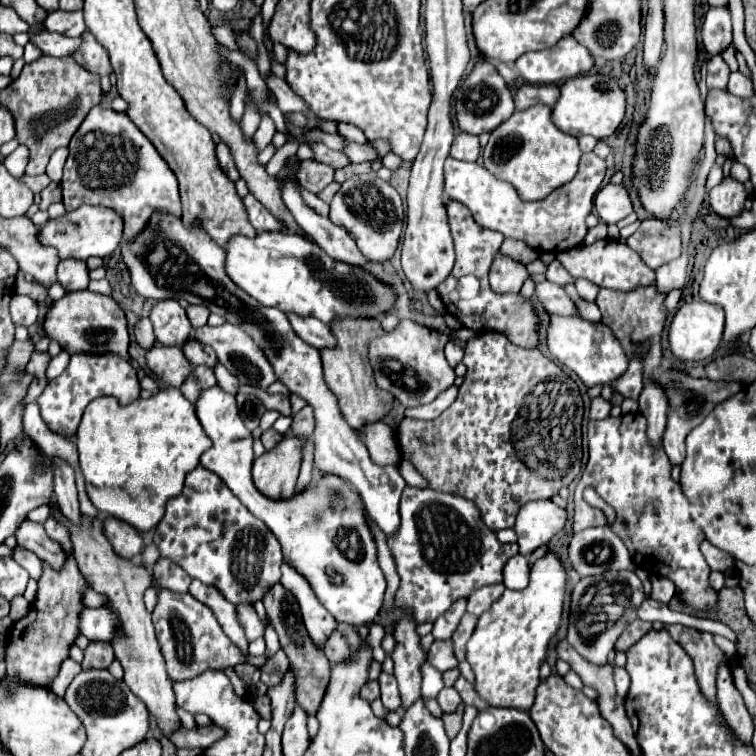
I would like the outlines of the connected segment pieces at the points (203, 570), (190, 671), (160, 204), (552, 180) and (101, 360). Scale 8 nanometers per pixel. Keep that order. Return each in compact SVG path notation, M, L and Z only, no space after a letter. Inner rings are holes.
M204 466L188 474L178 498L168 500L166 514L156 526L154 542L162 558L174 560L202 584L216 586L234 604L254 604L266 594L268 586L280 580L280 564L284 560L280 542L264 522L252 516L242 502L236 502L228 486Z
M152 582L152 588L156 588L158 592L158 604L152 612L152 622L156 628L156 638L160 642L162 656L166 660L166 672L172 682L194 678L196 674L202 674L208 668L222 670L224 666L236 666L242 663L260 668L268 660L264 655L246 656L238 646L234 646L234 642L222 632L212 610L208 610L202 602L198 602L190 592L178 594L160 588L156 582Z
M94 106L76 134L70 140L70 156L64 164L62 194L66 210L74 210L82 204L106 206L116 210L124 220L122 242L132 242L150 222L150 216L160 210L180 218L180 196L178 182L164 158L160 158L154 144L134 126L124 112L114 112L102 106ZM86 134L98 134L100 140L100 162L90 160L88 146L84 144Z
M540 104L526 110L516 110L508 122L492 130L482 158L484 168L496 178L510 182L522 200L542 200L552 190L574 178L580 154L578 138L556 128L552 122L552 108Z
M74 354L70 358L68 368L54 380L48 382L46 390L42 392L42 396L38 398L38 406L40 406L40 416L46 422L48 430L64 436L64 438L72 438L80 426L84 408L98 396L114 396L120 406L132 404L134 400L138 400L140 394L140 386L138 386L138 376L134 366L116 356L116 354Z

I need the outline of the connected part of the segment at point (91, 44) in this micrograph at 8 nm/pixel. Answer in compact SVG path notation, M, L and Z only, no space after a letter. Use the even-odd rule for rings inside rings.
M84 32L82 38L84 38L84 46L80 48L80 54L76 54L74 60L92 74L110 76L112 66L108 60L108 52L96 42L96 38L92 38L90 32Z

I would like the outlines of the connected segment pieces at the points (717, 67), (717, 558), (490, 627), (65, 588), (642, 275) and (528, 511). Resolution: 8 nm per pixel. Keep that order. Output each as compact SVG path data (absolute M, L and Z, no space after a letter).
M712 56L708 60L708 74L706 74L706 86L708 90L726 90L728 84L728 76L730 76L730 68L724 62L722 56Z
M702 542L700 550L702 550L702 554L704 554L704 558L706 558L706 562L708 562L708 566L712 570L726 572L726 570L730 570L736 564L736 558L732 558L730 554L726 554L720 548L714 548L710 542Z
M544 554L532 564L532 576L530 576L528 588L520 592L506 590L502 598L496 600L492 608L480 616L478 626L466 646L466 660L470 662L476 674L476 690L490 706L530 710L530 706L534 704L536 688L540 684L540 666L542 662L546 662L548 648L554 642L562 622L566 582L568 582L568 574L562 560L556 554Z
M50 516L44 524L46 534L60 542L64 550L68 550L68 562L64 570L56 572L50 566L44 566L44 574L38 582L38 596L34 608L28 612L26 618L14 624L12 636L8 638L8 654L6 654L6 670L8 676L18 676L24 682L36 682L40 686L50 688L50 680L54 678L60 662L68 656L70 644L78 636L78 614L82 606L82 592L88 588L82 580L82 574L74 562L72 546L70 546L70 532L64 524L60 524L54 516Z
M604 238L598 240L590 246L584 246L582 250L572 248L564 250L564 254L556 254L556 258L564 264L564 268L574 276L574 278L586 278L594 282L598 288L608 288L608 290L618 290L618 292L632 292L640 286L650 286L656 282L656 274L652 268L648 268L642 258L624 242Z
M552 500L526 502L518 514L514 532L518 536L518 552L530 556L536 548L550 542L550 538L560 532L566 524L566 510L558 508Z

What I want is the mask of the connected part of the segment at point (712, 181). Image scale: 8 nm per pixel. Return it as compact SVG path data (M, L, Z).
M714 165L713 168L710 170L706 186L705 186L705 195L706 198L709 198L709 193L711 188L718 185L723 179L723 169L717 165Z

